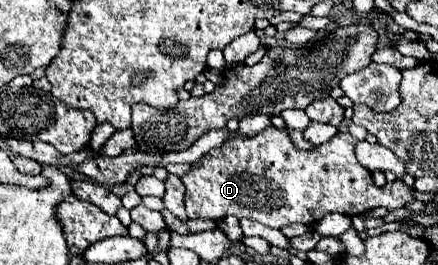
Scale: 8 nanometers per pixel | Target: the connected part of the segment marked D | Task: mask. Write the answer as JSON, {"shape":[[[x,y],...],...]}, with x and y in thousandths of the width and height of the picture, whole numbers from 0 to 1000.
{"shape":[[[614,479],[614,487],[605,487],[605,494],[596,494],[596,502],[578,509],[578,517],[541,517],[541,525],[527,525],[527,532],[509,540],[500,562],[482,562],[482,570],[454,608],[454,630],[436,638],[422,668],[413,668],[418,698],[427,706],[427,728],[422,728],[422,796],[427,796],[427,819],[432,819],[432,826],[486,826],[486,834],[505,834],[505,826],[518,819],[518,811],[537,811],[541,826],[568,819],[568,826],[591,834],[591,842],[600,842],[600,849],[610,849],[610,857],[642,864],[646,849],[660,849],[660,842],[715,849],[715,842],[724,842],[728,826],[737,826],[747,804],[783,804],[783,811],[806,819],[806,811],[838,804],[838,796],[847,796],[847,789],[856,789],[856,781],[906,789],[906,781],[920,781],[925,766],[934,766],[934,758],[943,751],[943,713],[934,713],[925,691],[916,691],[916,683],[884,691],[874,713],[865,713],[865,706],[852,698],[847,653],[842,653],[842,645],[838,645],[838,638],[811,600],[811,577],[806,577],[811,547],[815,547],[815,525],[806,525],[792,494],[788,494],[788,502],[774,494],[756,532],[747,532],[747,540],[737,540],[737,547],[728,547],[728,555],[715,555],[715,562],[705,562],[705,570],[692,570],[692,562],[678,562],[678,555],[660,532],[660,517],[655,517],[655,487],[628,487],[628,479]]]}

